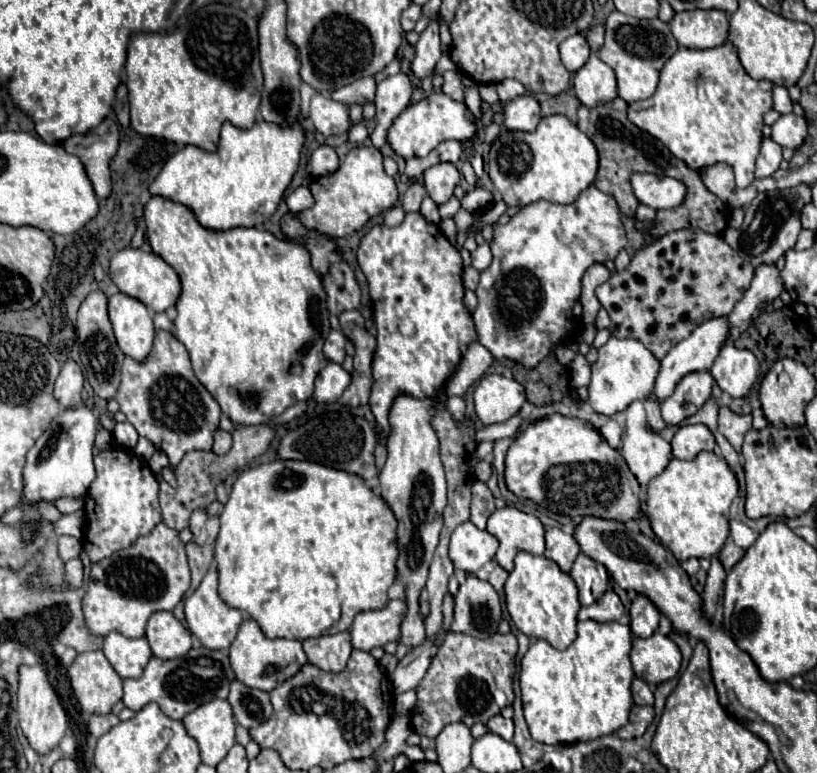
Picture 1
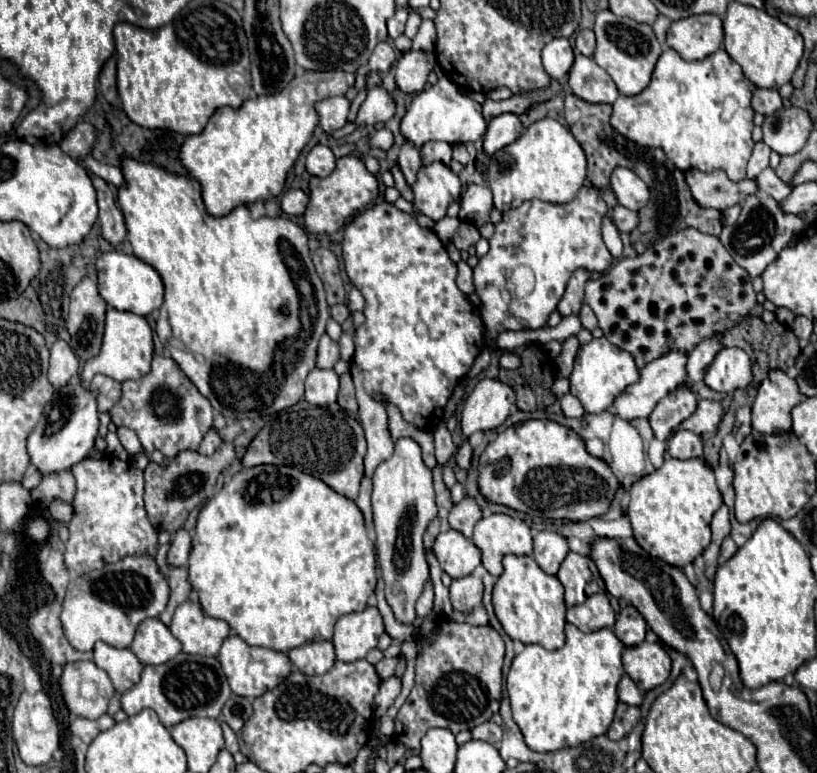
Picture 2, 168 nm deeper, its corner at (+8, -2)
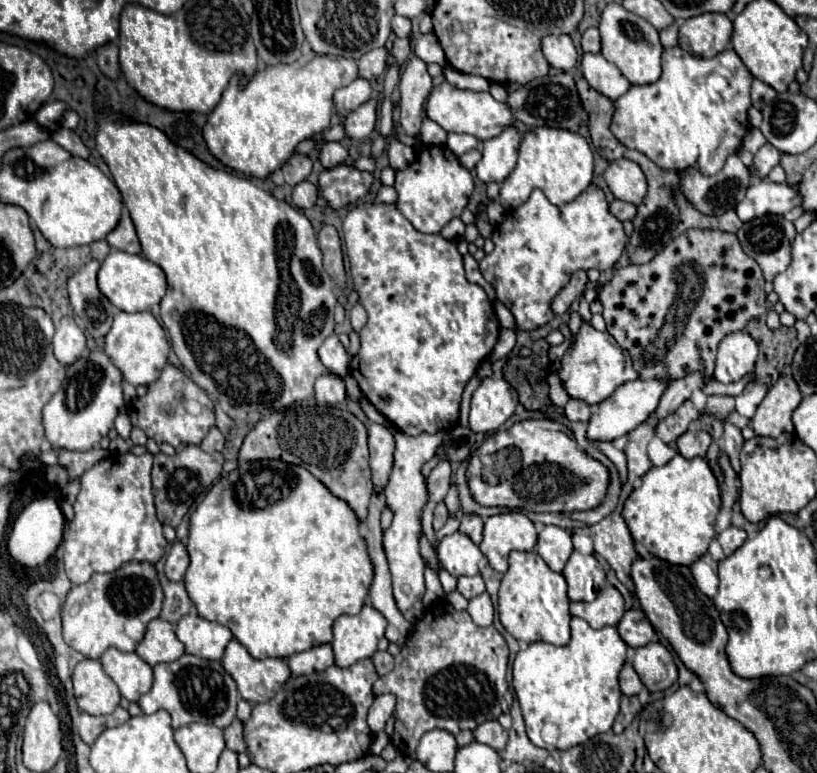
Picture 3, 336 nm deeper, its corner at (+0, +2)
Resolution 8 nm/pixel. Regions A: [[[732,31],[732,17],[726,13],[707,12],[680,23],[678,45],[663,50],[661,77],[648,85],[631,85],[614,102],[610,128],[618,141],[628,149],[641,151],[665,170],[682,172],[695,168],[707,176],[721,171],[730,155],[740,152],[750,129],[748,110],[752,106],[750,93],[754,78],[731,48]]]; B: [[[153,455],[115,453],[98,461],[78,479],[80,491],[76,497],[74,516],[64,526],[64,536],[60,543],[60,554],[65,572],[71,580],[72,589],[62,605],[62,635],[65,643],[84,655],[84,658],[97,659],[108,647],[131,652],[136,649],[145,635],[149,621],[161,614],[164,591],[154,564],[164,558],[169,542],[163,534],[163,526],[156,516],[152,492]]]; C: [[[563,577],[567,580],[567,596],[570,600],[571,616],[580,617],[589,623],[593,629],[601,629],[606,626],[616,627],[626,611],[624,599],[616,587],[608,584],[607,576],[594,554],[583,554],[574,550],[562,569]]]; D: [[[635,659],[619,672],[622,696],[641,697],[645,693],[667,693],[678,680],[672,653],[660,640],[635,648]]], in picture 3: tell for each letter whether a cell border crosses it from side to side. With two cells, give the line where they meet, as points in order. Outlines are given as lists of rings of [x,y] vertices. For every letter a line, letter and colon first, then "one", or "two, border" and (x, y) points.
A: two, border (678, 46), (691, 54), (705, 57), (713, 56), (724, 48), (730, 47)
B: two, border (153, 564), (146, 560), (129, 560), (110, 572), (95, 572), (84, 582), (72, 586)
C: two, border (607, 583), (592, 600), (570, 602)
D: two, border (632, 663), (636, 674), (646, 690)

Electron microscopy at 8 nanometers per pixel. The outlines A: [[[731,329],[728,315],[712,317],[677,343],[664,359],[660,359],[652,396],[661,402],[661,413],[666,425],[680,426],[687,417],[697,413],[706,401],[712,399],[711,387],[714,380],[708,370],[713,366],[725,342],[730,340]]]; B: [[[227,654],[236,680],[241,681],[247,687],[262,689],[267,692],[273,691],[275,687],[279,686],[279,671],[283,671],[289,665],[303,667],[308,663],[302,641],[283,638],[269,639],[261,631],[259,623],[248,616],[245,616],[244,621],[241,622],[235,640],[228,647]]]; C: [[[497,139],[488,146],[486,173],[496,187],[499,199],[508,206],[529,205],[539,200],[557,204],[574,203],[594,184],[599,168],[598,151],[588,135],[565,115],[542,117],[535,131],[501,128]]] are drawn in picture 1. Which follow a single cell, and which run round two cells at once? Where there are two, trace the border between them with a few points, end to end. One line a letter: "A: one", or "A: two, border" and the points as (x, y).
A: two, border (707, 370), (692, 370), (685, 374), (676, 383), (671, 394), (661, 402)
B: one
C: one

